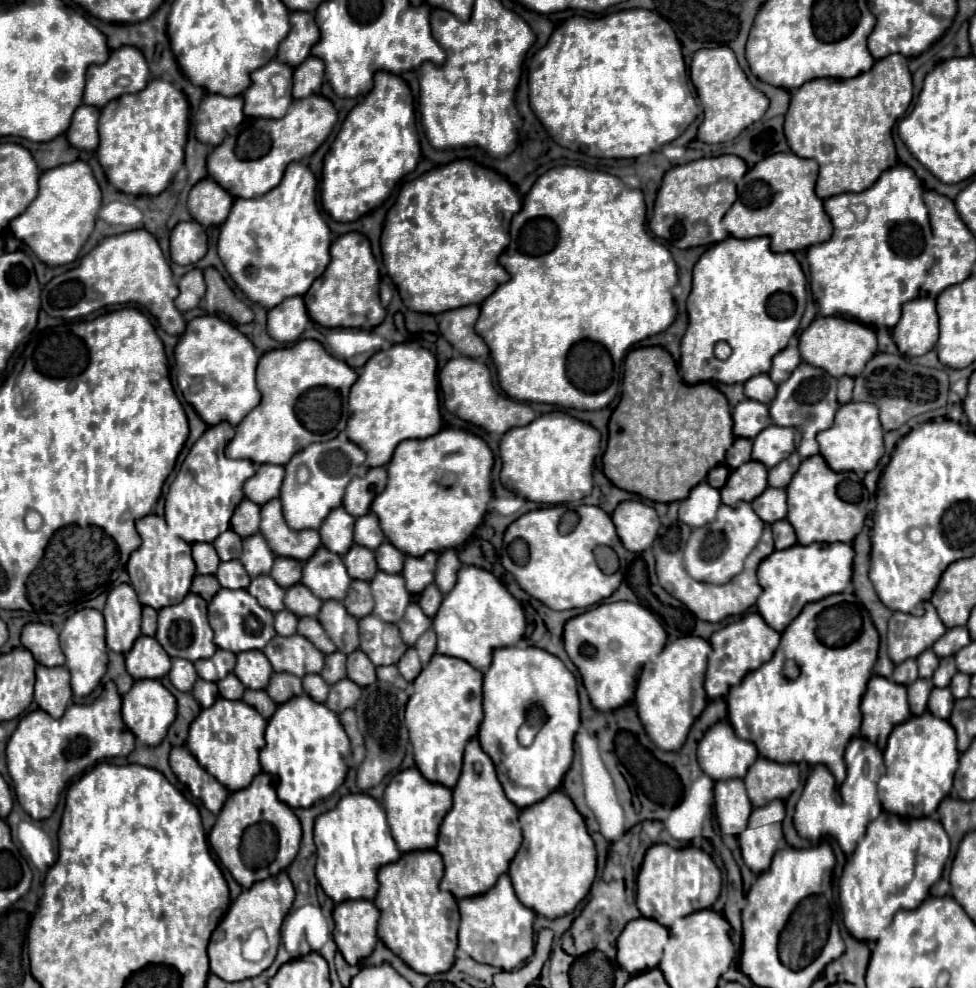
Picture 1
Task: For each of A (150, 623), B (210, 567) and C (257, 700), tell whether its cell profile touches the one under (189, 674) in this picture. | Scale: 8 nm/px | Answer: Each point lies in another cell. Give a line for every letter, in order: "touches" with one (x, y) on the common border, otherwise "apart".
A: apart
B: apart
C: apart

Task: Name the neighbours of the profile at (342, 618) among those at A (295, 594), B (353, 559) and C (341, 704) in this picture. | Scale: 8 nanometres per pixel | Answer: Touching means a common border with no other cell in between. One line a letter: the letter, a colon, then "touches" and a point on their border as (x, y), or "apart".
A: touches (320, 608)
B: apart
C: apart

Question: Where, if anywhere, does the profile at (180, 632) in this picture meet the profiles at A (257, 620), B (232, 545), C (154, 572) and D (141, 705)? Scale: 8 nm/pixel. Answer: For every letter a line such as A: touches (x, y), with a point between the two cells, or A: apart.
A: touches (211, 627)
B: apart
C: touches (175, 603)
D: apart

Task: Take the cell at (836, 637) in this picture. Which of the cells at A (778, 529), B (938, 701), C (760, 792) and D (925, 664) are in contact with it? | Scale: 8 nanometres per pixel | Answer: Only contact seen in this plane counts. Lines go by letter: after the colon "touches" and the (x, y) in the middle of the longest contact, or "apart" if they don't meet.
A: apart
B: apart
C: touches (777, 761)
D: apart

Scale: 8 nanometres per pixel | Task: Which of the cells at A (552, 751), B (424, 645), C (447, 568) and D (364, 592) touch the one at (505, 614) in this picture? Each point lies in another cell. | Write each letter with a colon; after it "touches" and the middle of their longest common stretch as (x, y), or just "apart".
A: touches (496, 649)
B: touches (435, 638)
C: touches (455, 581)
D: apart

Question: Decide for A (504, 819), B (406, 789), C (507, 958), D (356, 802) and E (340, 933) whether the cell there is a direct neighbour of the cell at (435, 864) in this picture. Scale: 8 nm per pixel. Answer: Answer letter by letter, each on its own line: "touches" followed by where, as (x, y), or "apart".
A: touches (442, 877)
B: touches (418, 850)
C: touches (459, 921)
D: touches (378, 872)
E: touches (378, 919)

